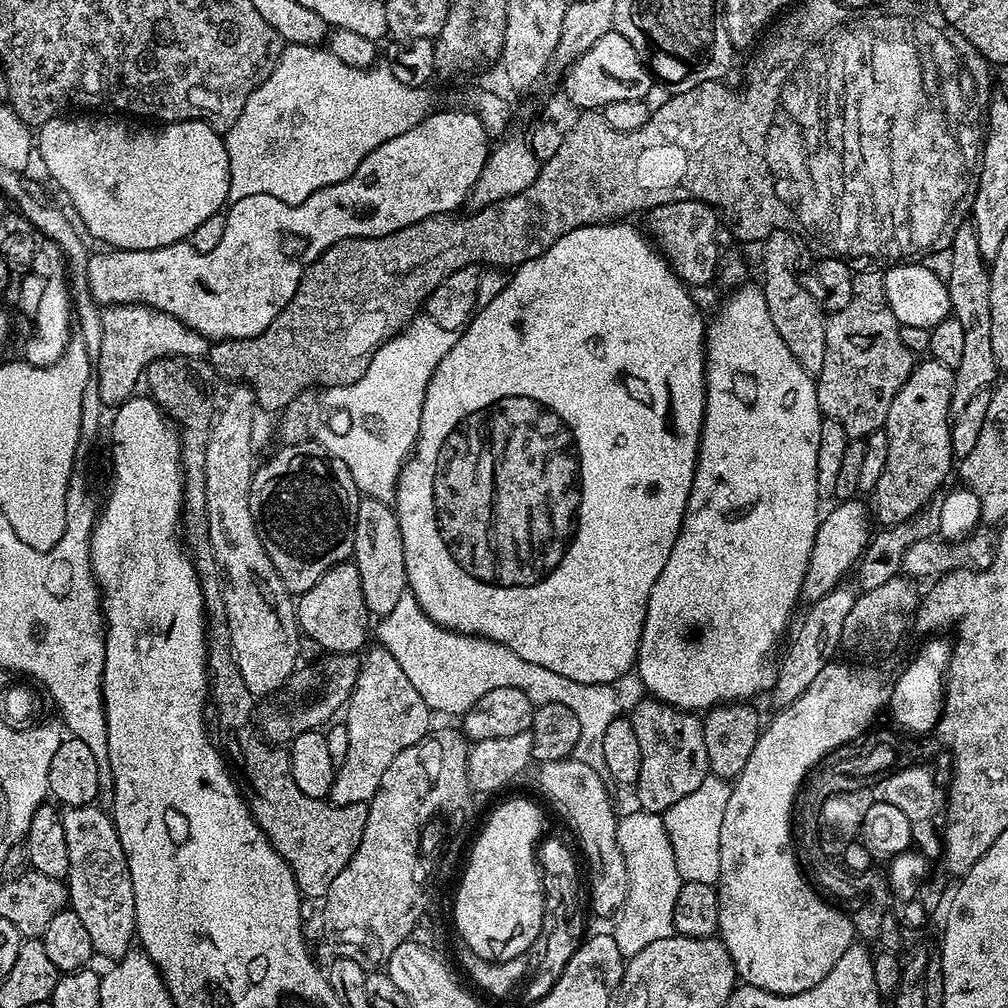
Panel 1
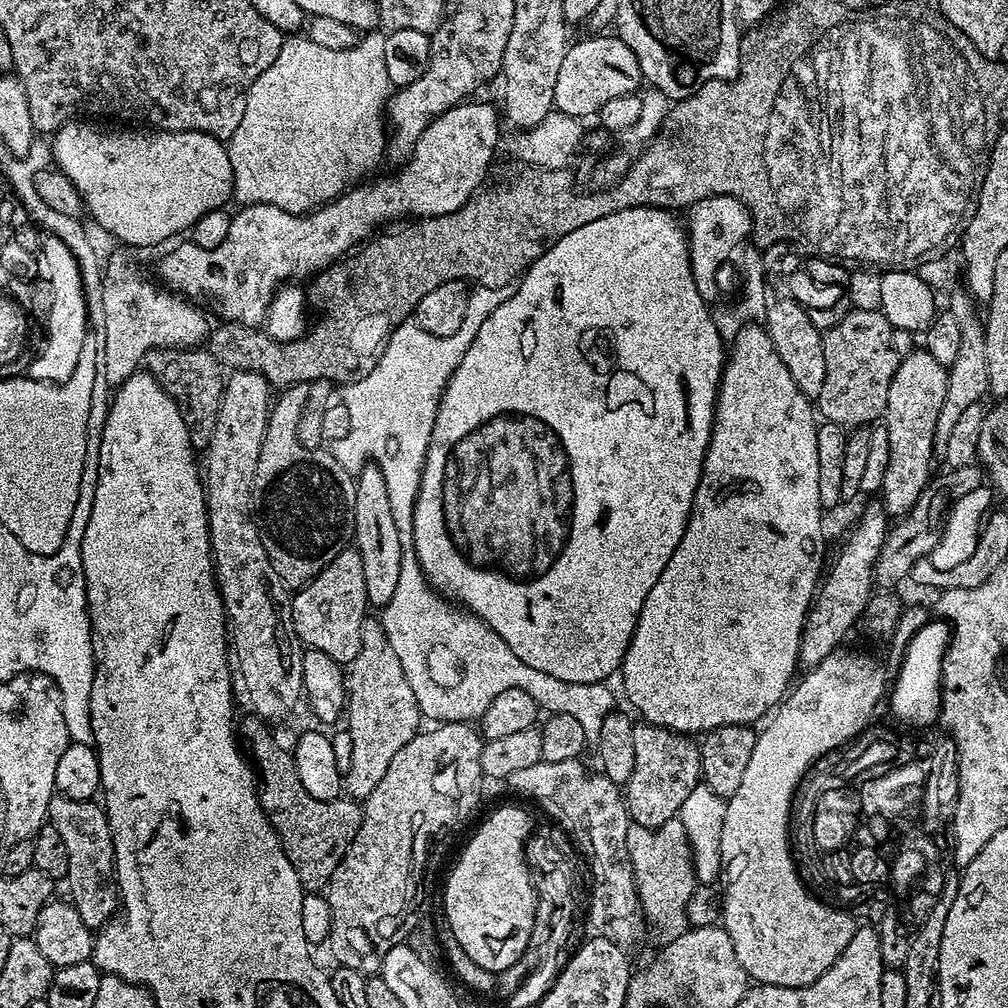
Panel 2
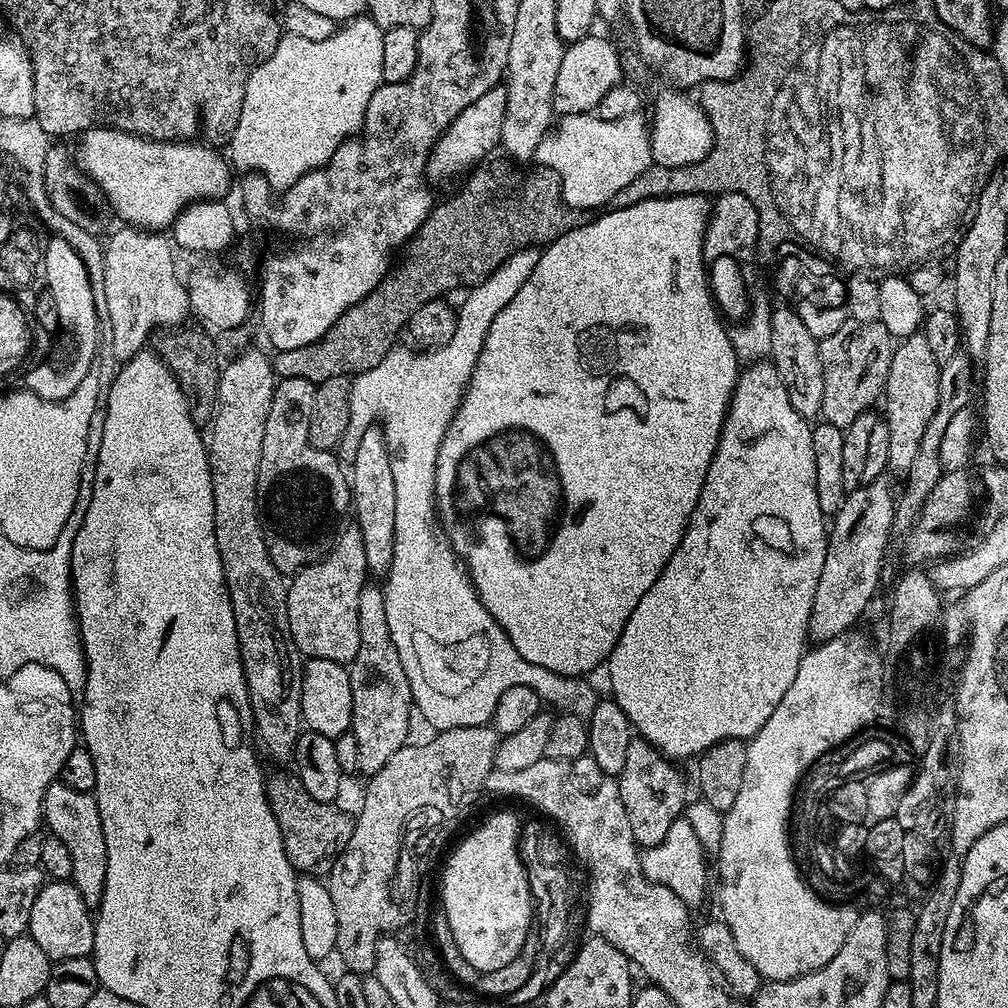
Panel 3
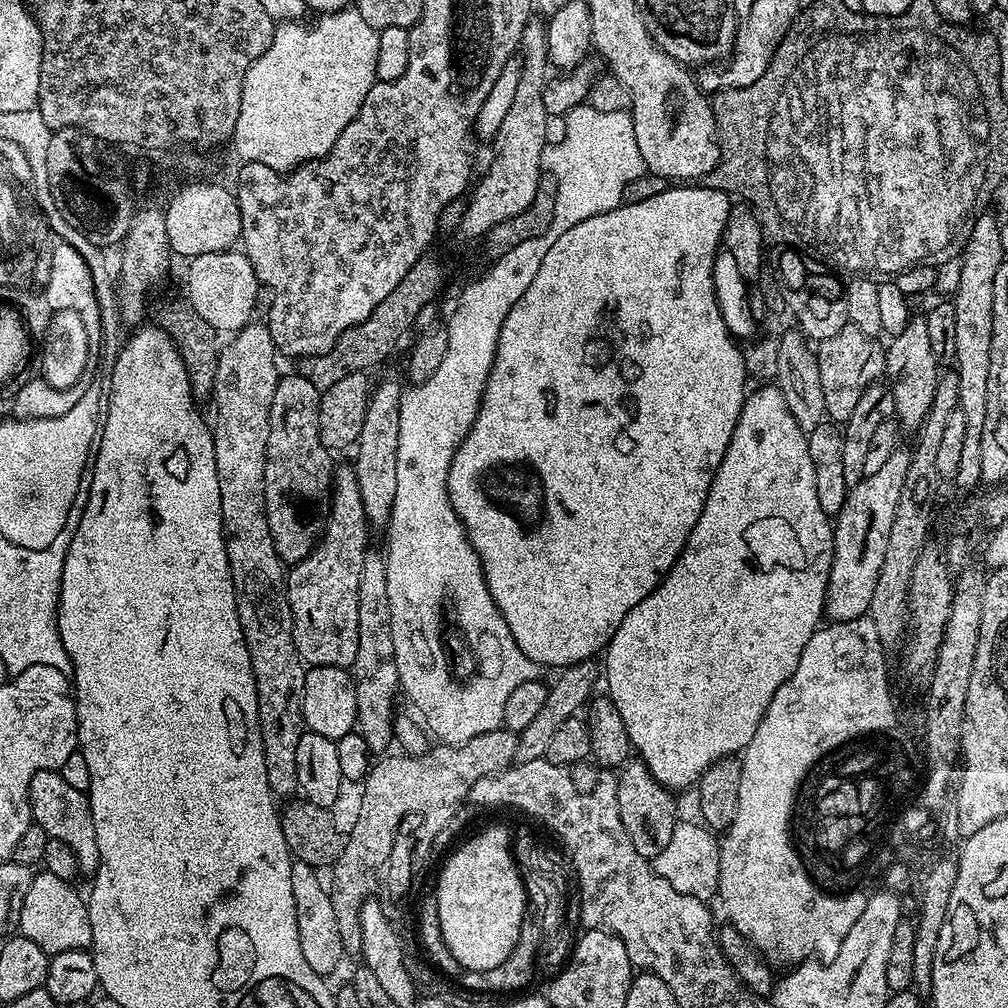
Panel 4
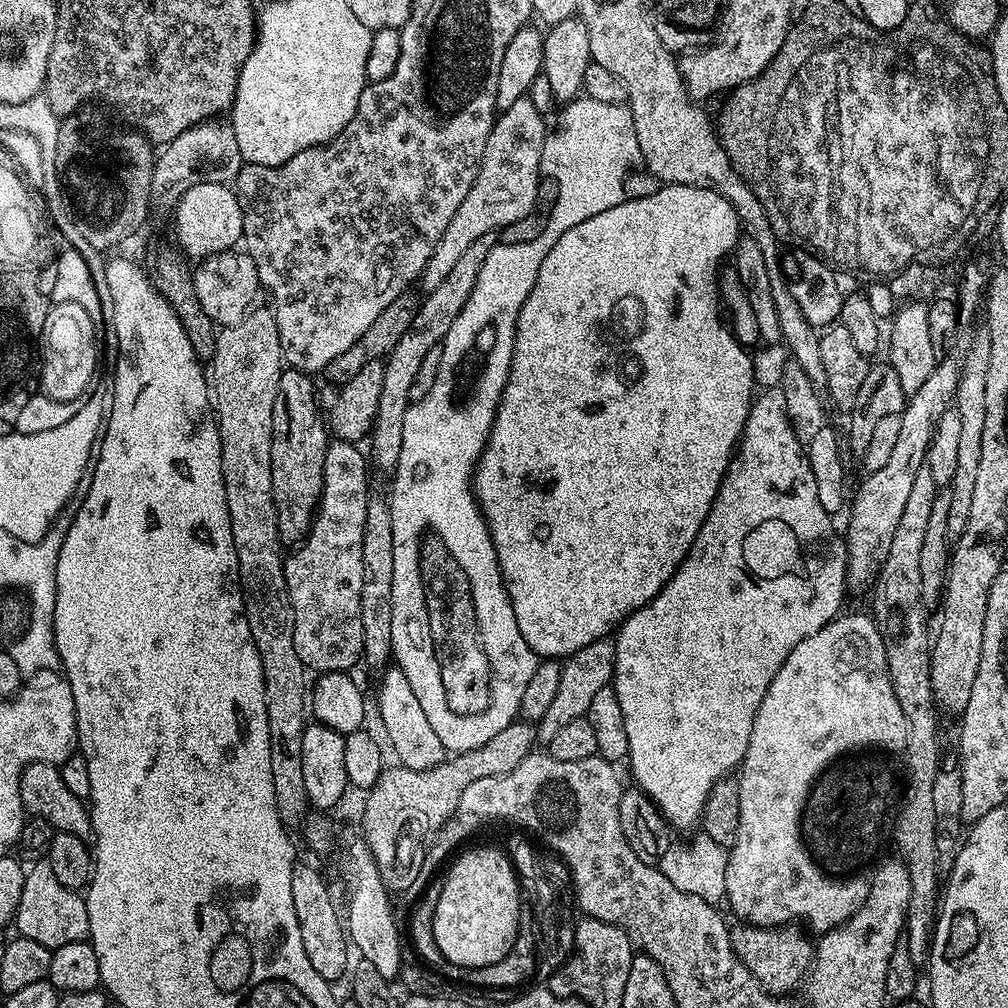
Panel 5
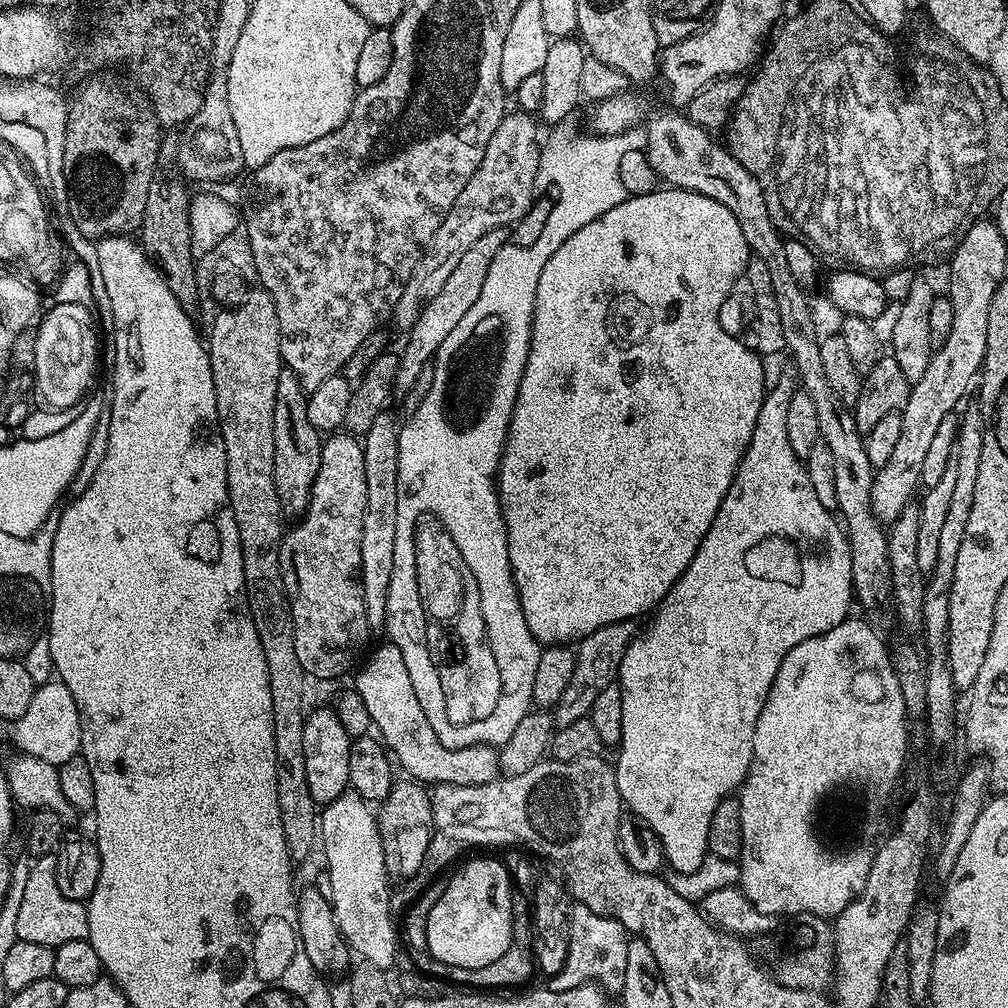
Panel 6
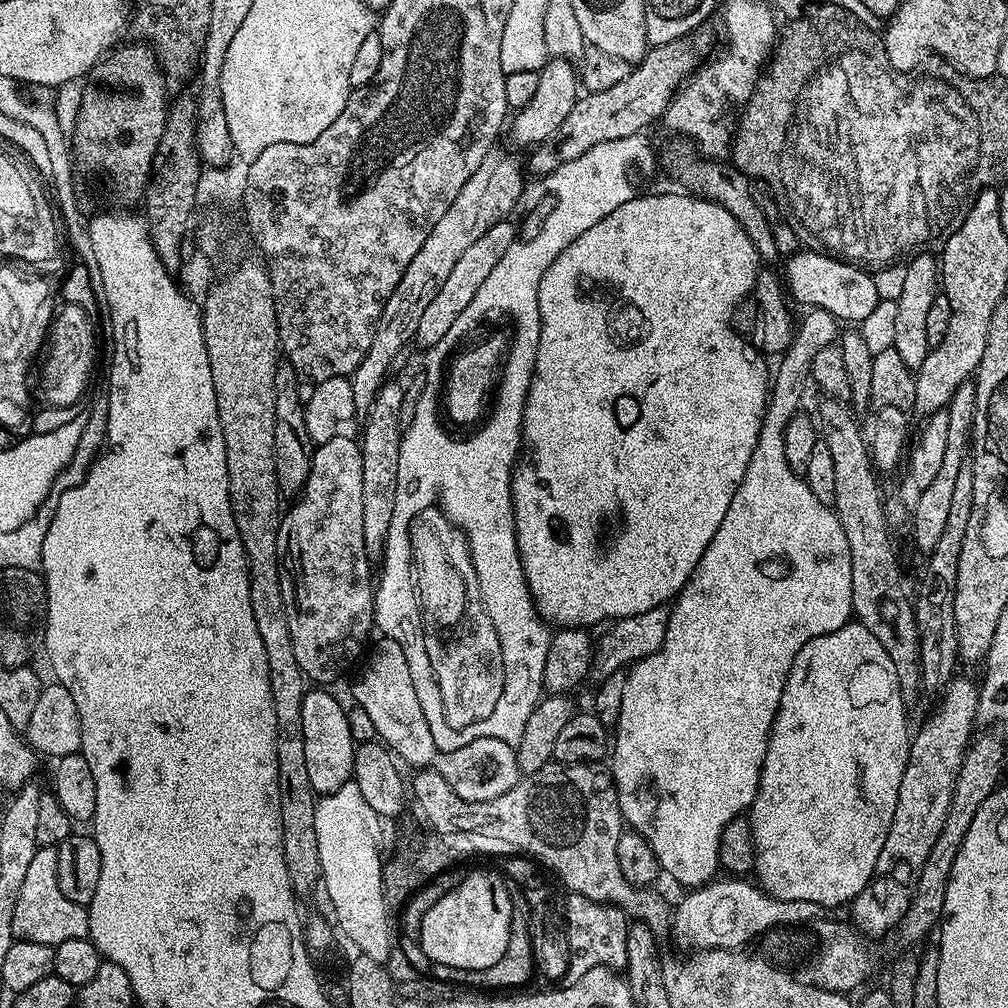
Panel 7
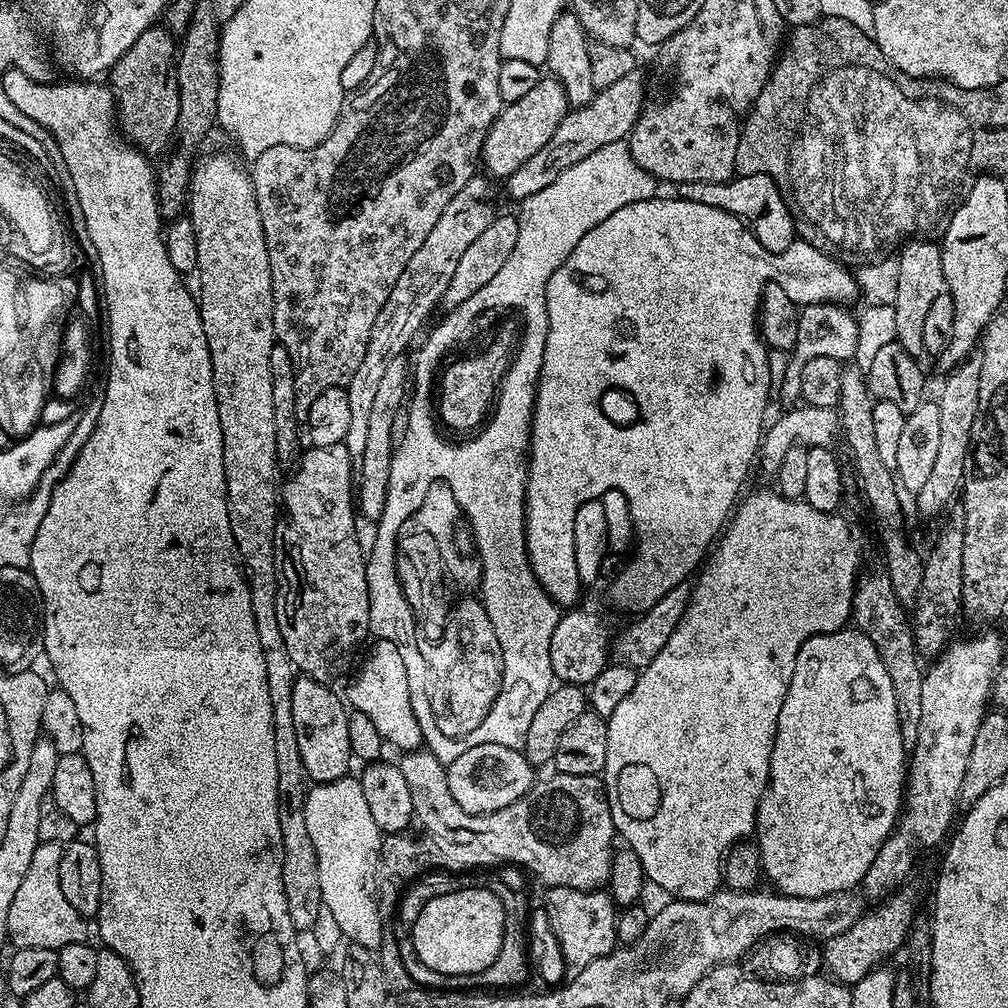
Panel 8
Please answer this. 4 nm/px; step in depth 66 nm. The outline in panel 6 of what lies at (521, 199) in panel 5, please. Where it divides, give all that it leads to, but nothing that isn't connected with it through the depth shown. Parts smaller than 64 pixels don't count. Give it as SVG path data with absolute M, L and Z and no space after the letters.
M512 110L502 118L498 130L494 130L490 143L486 146L486 154L482 154L482 162L478 166L478 170L474 170L470 182L466 182L466 190L462 190L462 194L458 194L458 202L454 202L454 206L450 206L450 214L446 214L446 218L442 218L442 226L438 226L438 230L434 230L434 238L430 238L430 242L425 246L424 253L414 266L414 274L410 274L410 278L402 290L402 298L398 298L398 302L393 304L390 309L390 317L392 316L393 322L401 330L410 329L414 326L414 322L418 322L418 314L422 314L426 302L430 302L442 291L443 284L455 269L458 261L461 260L462 254L466 254L466 250L470 250L470 246L474 246L474 242L478 242L478 238L482 238L482 234L486 234L486 230L515 225L516 221L525 216L532 207L532 201L538 192L535 175L538 174L541 147L541 141L538 138L536 140L535 123L537 124L537 121L529 113Z

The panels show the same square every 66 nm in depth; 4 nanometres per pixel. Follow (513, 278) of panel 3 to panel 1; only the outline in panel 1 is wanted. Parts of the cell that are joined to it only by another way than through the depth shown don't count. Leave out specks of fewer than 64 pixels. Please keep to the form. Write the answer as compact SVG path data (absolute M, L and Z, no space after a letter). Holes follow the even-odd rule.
M417 315L399 336L387 340L377 352L372 353L370 366L366 374L358 378L358 382L348 384L345 388L331 389L329 396L332 397L329 398L328 404L332 408L344 408L345 414L348 415L348 429L345 432L339 432L336 428L322 429L319 447L330 450L331 455L346 462L356 483L356 489L365 497L380 498L385 495L383 492L395 493L396 483L400 481L400 472L420 438L420 419L428 383L442 358L446 358L446 354L454 346L456 337L457 333L442 329L428 315ZM411 594L400 598L398 606L383 617L379 624L379 643L388 648L390 654L394 654L394 662L402 666L402 674L410 678L410 686L422 694L422 702L426 702L433 713L445 712L448 716L459 717L472 709L482 694L510 686L514 690L522 690L522 694L526 694L534 706L550 702L570 706L578 718L578 726L582 726L575 759L586 762L586 766L591 768L603 769L602 738L610 722L614 722L622 712L620 700L616 697L617 689L613 685L587 684L562 678L562 674L554 674L554 670L546 670L546 666L518 658L514 650L498 642L481 636L465 636L462 632L443 628L424 613L422 606Z

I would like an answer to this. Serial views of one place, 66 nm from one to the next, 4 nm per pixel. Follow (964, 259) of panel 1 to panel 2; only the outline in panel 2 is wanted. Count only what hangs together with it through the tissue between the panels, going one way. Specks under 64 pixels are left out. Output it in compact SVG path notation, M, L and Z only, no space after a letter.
M953 291L948 298L947 311L954 314L954 319L957 320L960 328L960 349L958 358L954 358L954 362L947 368L946 399L942 402L942 410L938 410L938 421L935 427L935 448L938 452L942 452L946 448L950 430L954 430L958 417L970 406L981 403L985 399L983 396L989 395L988 383L990 382L990 374L986 366L986 338L984 337L984 320L981 309L967 291Z

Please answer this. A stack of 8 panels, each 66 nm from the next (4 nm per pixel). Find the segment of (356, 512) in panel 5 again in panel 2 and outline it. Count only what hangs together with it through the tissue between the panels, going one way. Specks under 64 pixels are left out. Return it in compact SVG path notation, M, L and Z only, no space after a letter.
M349 546L318 573L309 584L295 589L291 597L292 602L292 625L296 631L297 641L304 648L322 650L322 654L330 654L336 663L347 666L352 663L354 658L358 658L358 650L362 650L362 622L365 616L369 615L370 603L366 594L365 579L363 578L362 559L355 547Z

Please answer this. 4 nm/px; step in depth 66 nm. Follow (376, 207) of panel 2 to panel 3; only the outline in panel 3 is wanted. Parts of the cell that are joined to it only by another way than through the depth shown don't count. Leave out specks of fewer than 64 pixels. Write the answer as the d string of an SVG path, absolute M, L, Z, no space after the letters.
M497 86L486 90L478 102L466 106L458 118L444 134L436 139L432 153L428 159L428 171L426 173L429 181L452 180L463 172L468 172L479 160L484 160L495 148L501 147L500 135L502 134L502 121L506 118L506 98L508 89L504 86Z

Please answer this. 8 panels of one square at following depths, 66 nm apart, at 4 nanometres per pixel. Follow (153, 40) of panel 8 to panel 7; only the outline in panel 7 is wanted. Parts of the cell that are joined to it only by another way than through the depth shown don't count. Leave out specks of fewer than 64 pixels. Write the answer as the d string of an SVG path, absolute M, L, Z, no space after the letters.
M143 42L135 43L121 43L93 66L86 77L89 84L80 92L76 125L70 128L70 155L75 183L81 189L84 187L94 199L101 200L104 206L116 210L132 210L135 204L137 207L143 201L148 191L148 180L152 176L154 150L158 150L158 141L162 138L162 130L166 130L166 118L170 111L170 95L164 86L166 77L155 52Z

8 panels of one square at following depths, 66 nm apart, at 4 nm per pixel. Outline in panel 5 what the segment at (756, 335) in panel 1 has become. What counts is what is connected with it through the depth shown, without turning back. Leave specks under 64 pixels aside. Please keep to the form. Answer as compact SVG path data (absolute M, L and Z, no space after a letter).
M778 386L765 387L760 393L753 399L752 409L746 418L744 435L740 437L740 443L728 463L718 494L710 506L710 514L706 514L706 522L702 522L702 530L698 530L694 538L694 546L690 546L686 558L662 586L658 595L646 606L631 612L614 636L616 661L610 686L618 694L622 718L626 722L626 764L632 767L632 776L636 779L633 780L635 787L654 801L673 829L695 825L700 819L700 811L704 809L714 782L735 773L744 763L758 706L762 706L762 698L770 682L774 682L774 674L778 674L790 650L794 650L794 646L798 646L802 638L818 634L822 626L841 615L843 608L840 607L844 604L848 568L848 546L845 537L836 533L836 528L832 525L833 517L826 510L822 510L822 502L818 502L818 486L814 486L814 474L808 468L805 445L801 444L794 434L792 423L786 414L786 402L780 402L784 396L782 390Z

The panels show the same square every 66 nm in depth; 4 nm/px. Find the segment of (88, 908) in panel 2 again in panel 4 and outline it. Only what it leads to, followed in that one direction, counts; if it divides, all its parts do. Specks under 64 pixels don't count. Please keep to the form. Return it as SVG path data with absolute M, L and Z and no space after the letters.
M49 770L34 774L34 778L30 778L28 801L32 807L35 824L42 826L42 830L49 838L66 842L66 846L74 850L74 858L78 858L81 873L95 873L96 867L100 865L100 851L98 834L94 830L94 818L86 793L69 786L59 771Z

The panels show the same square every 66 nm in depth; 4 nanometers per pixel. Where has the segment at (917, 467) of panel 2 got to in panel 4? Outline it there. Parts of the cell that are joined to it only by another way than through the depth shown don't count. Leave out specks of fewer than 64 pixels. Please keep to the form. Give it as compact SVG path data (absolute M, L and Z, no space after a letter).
M913 315L905 329L887 341L884 353L884 370L886 384L893 394L896 407L894 416L899 427L904 430L907 428L919 429L934 402L934 390L942 375L934 353L930 350L930 338L926 331L923 315Z

